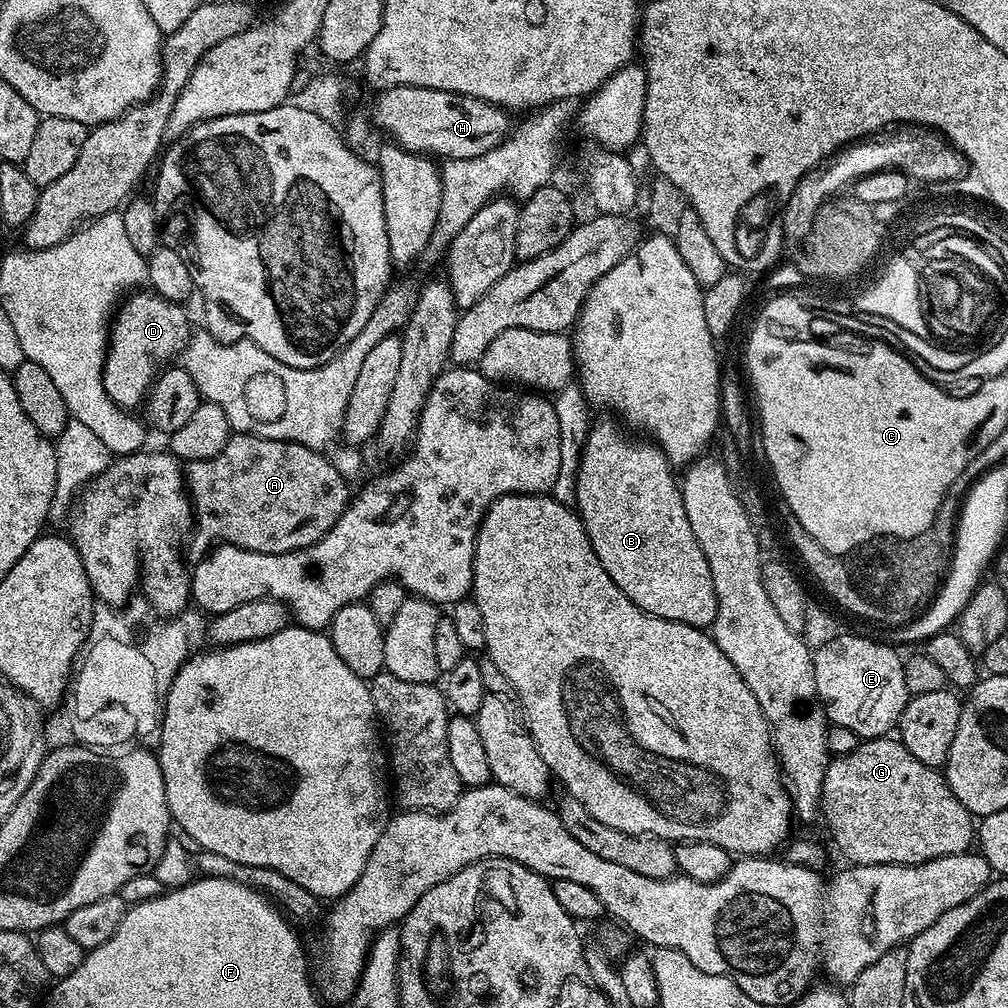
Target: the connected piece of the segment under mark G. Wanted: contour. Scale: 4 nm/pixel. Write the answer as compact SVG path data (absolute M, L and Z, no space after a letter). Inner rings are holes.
M891 735L874 736L865 739L857 748L850 750L850 754L832 756L829 759L826 778L822 782L820 812L822 813L822 820L824 816L825 822L828 823L828 832L832 835L832 840L836 843L837 850L848 859L845 861L851 862L853 865L921 864L922 862L930 862L934 858L942 858L950 854L969 851L974 844L974 817L971 812L966 810L966 806L962 806L962 802L958 802L954 790L950 790L945 773L918 762L918 758L914 758L914 754L910 754L910 750L906 750L906 746Z

